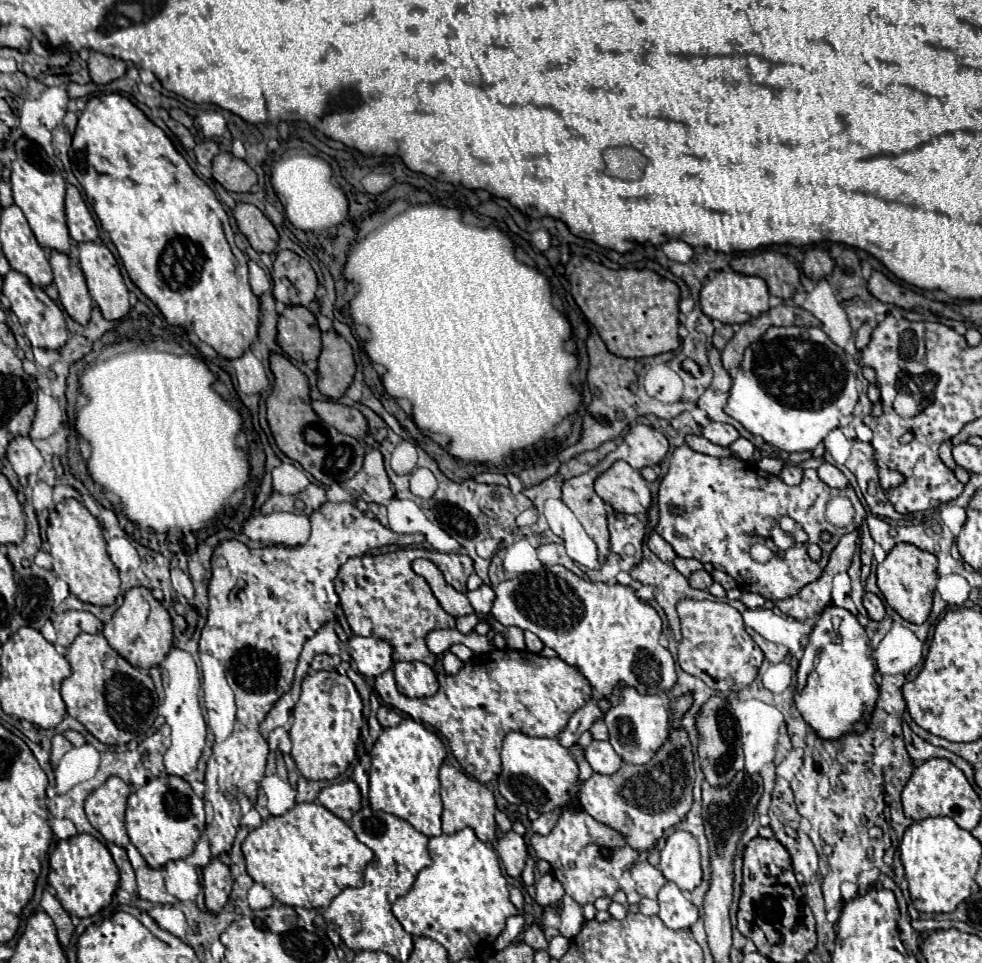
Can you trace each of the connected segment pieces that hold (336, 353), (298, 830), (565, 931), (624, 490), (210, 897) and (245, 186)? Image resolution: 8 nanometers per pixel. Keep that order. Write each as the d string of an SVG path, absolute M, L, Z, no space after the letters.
M334 329L322 333L322 353L318 357L318 389L330 399L340 399L352 377L356 373L356 363L352 357L352 347Z
M298 803L294 809L286 811L280 817L268 817L258 829L250 831L250 835L242 843L242 853L246 859L248 875L256 883L270 889L282 905L304 909L328 909L330 901L342 889L360 887L364 867L372 859L372 851L356 839L348 823L318 803Z
M564 895L564 899L562 899L560 919L562 919L560 935L564 935L566 939L576 937L580 927L582 927L582 923L584 923L584 917L582 917L582 907L568 895Z
M616 461L606 473L602 473L596 479L594 489L598 497L618 513L646 517L652 505L646 479L626 461Z
M212 859L204 867L202 877L204 877L202 887L204 887L204 895L206 895L206 909L210 913L220 913L232 891L230 869L220 859Z
M220 153L212 161L212 177L226 189L234 193L248 193L256 183L256 173L232 153Z

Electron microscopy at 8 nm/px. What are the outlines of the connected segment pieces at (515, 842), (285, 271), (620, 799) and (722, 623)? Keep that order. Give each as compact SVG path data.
M514 831L502 833L498 841L498 855L506 867L508 877L520 879L526 867L526 859L528 859L528 847L524 843L524 837L520 837Z
M278 251L272 265L274 297L284 305L308 307L316 299L318 279L306 259L292 251Z
M672 725L668 743L650 763L640 767L622 763L614 775L594 773L588 781L584 781L580 789L580 807L598 823L604 823L622 833L634 851L644 853L652 849L668 829L684 821L692 807L692 783L694 767L690 741L682 729Z
M684 599L678 603L678 617L682 623L682 641L678 647L680 667L700 677L714 691L740 691L748 687L762 665L764 653L746 633L742 615L722 601L692 601Z

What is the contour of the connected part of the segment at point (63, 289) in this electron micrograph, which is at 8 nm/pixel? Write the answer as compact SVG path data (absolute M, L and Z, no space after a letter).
M52 251L50 265L54 271L54 285L58 287L62 307L76 323L88 325L92 313L92 299L82 269L72 257L62 255L58 251Z

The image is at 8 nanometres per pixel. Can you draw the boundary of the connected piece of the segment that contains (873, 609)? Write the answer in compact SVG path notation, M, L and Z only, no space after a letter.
M866 593L862 603L864 603L864 607L868 611L868 617L872 621L882 621L882 617L884 617L884 605L882 605L882 601L874 593Z

